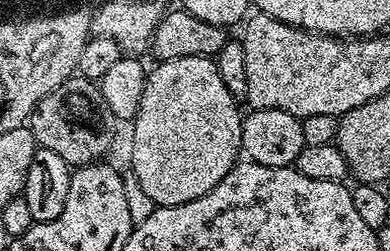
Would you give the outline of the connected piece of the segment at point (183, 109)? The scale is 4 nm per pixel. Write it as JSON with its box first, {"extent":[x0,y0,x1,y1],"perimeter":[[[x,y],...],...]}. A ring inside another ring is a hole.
{"extent":[131,55,242,207],"perimeter":[[[196,55],[195,57],[179,57],[178,59],[167,59],[156,64],[157,68],[148,72],[149,80],[143,89],[143,101],[139,101],[139,113],[131,121],[133,127],[133,167],[131,173],[143,185],[147,197],[151,197],[154,205],[159,207],[170,207],[171,205],[183,205],[187,201],[195,201],[203,197],[216,185],[216,183],[233,168],[242,154],[241,149],[241,121],[242,112],[237,112],[238,100],[227,93],[227,85],[223,85],[223,77],[219,77],[219,69],[212,58]]]}

